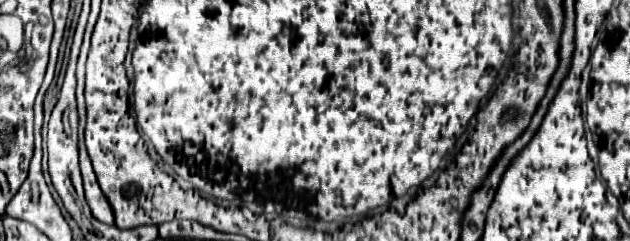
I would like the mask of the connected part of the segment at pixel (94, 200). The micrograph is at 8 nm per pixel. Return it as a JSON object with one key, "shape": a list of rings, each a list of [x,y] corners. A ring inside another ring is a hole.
{"shape":[[[80,120],[80,126],[82,126],[82,134],[80,134],[80,140],[78,140],[78,148],[80,148],[80,168],[82,168],[82,178],[84,178],[84,190],[86,190],[86,200],[90,204],[90,210],[92,210],[92,216],[104,224],[114,224],[114,214],[112,214],[112,206],[110,202],[106,200],[106,196],[102,194],[100,186],[98,186],[98,180],[96,180],[96,174],[92,170],[92,162],[90,162],[90,156],[86,152],[86,146],[84,146],[84,122]]]}

